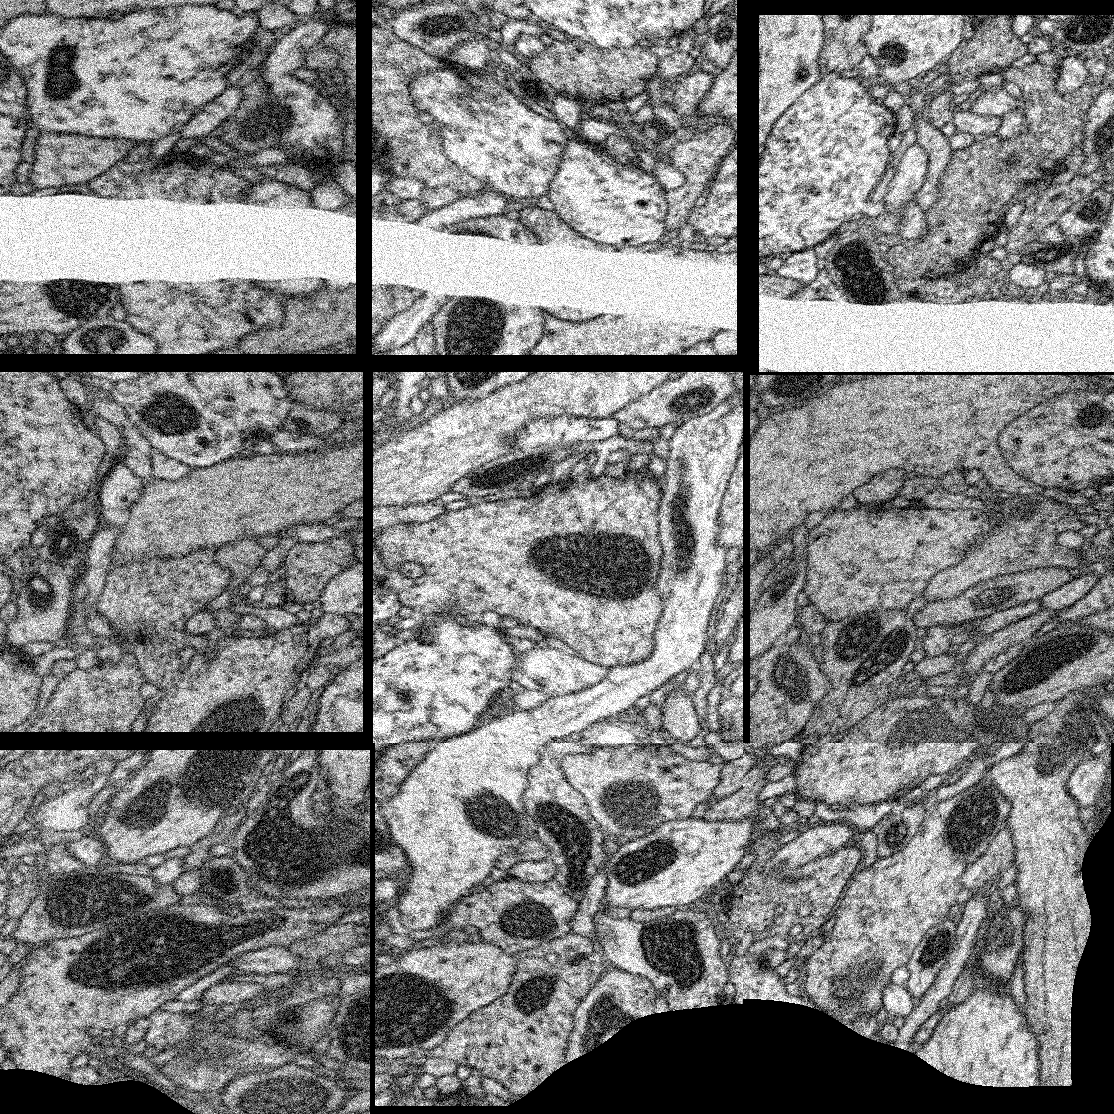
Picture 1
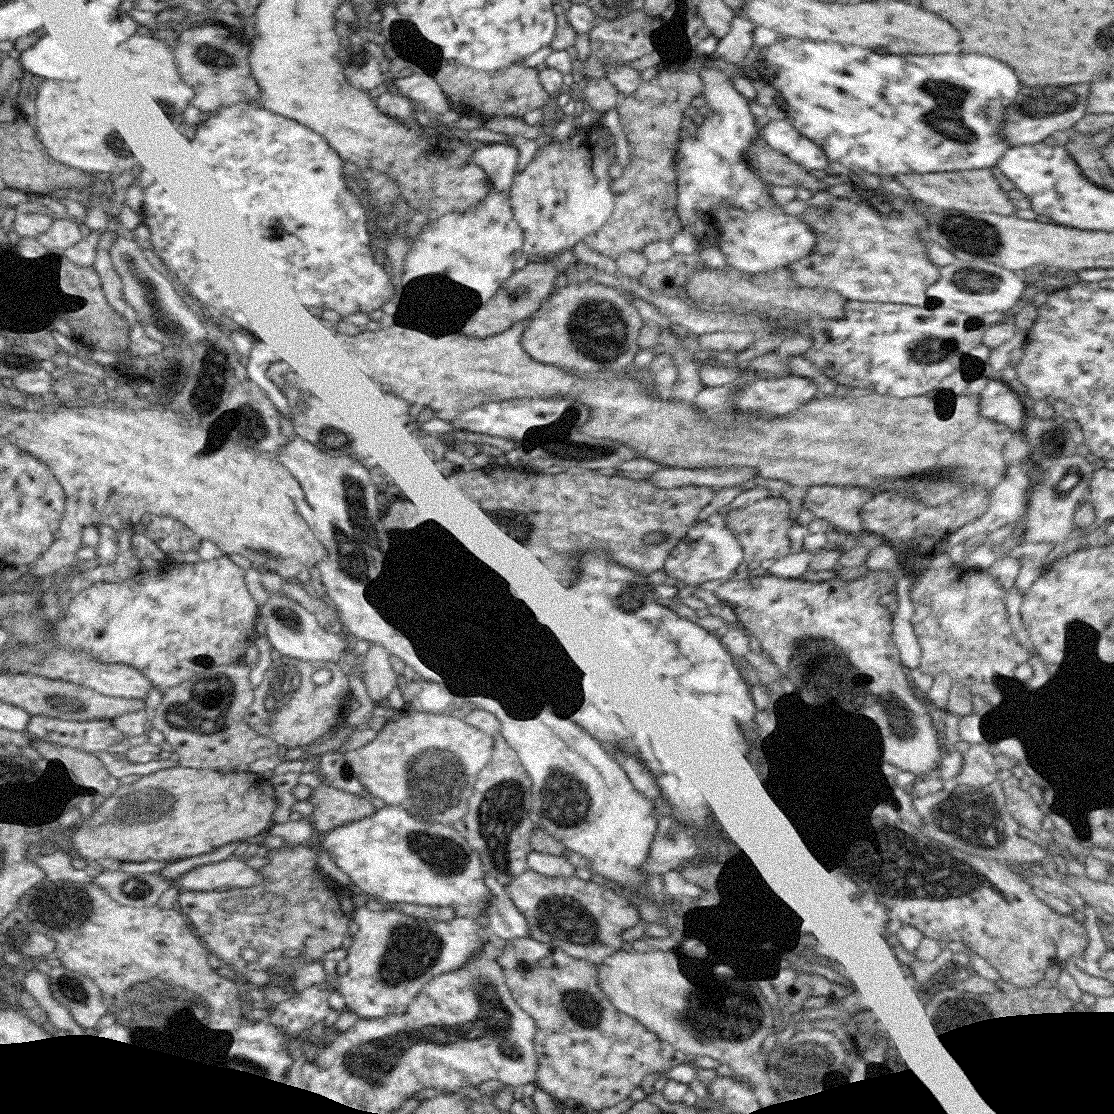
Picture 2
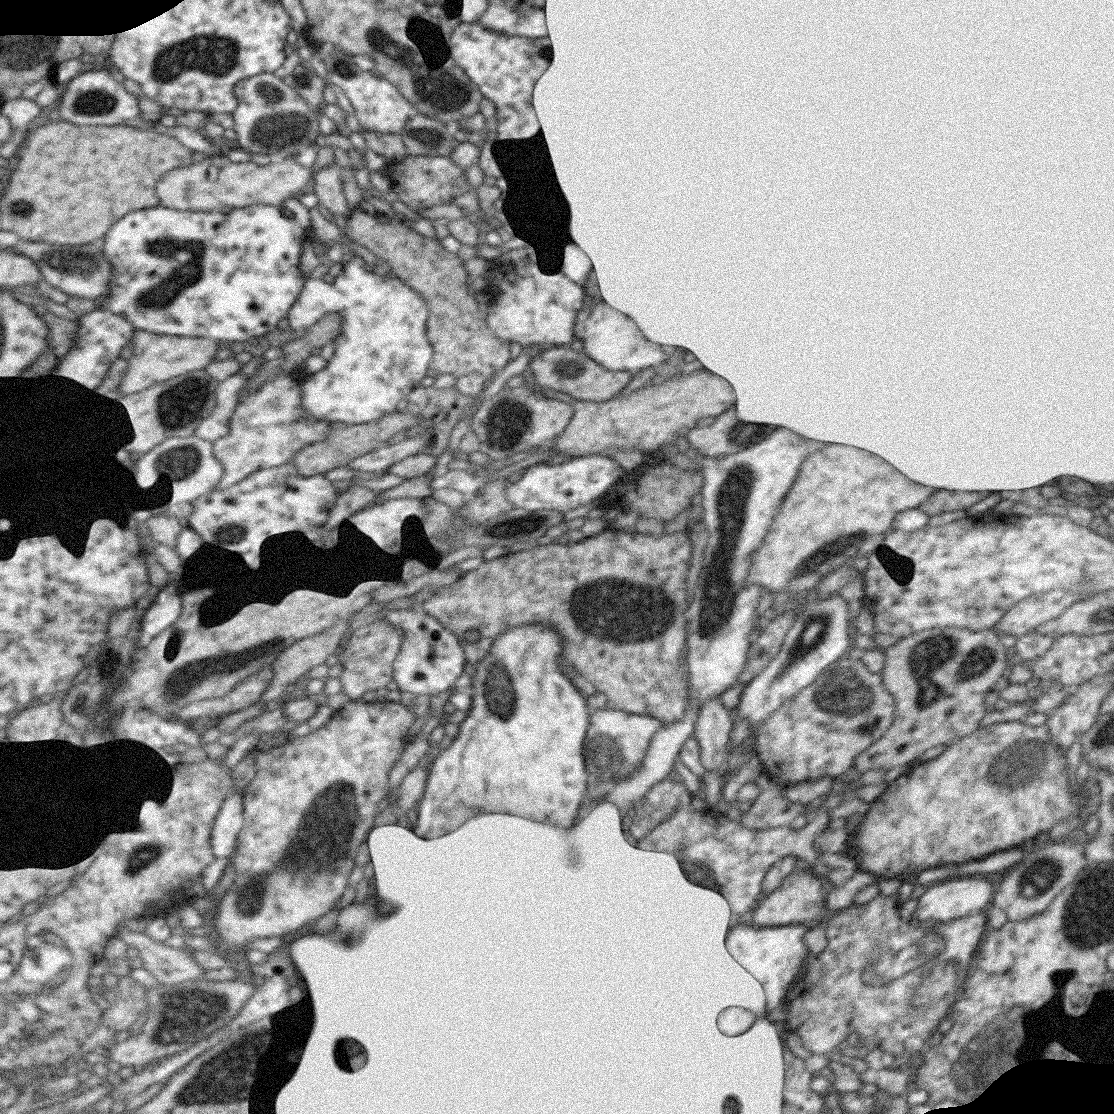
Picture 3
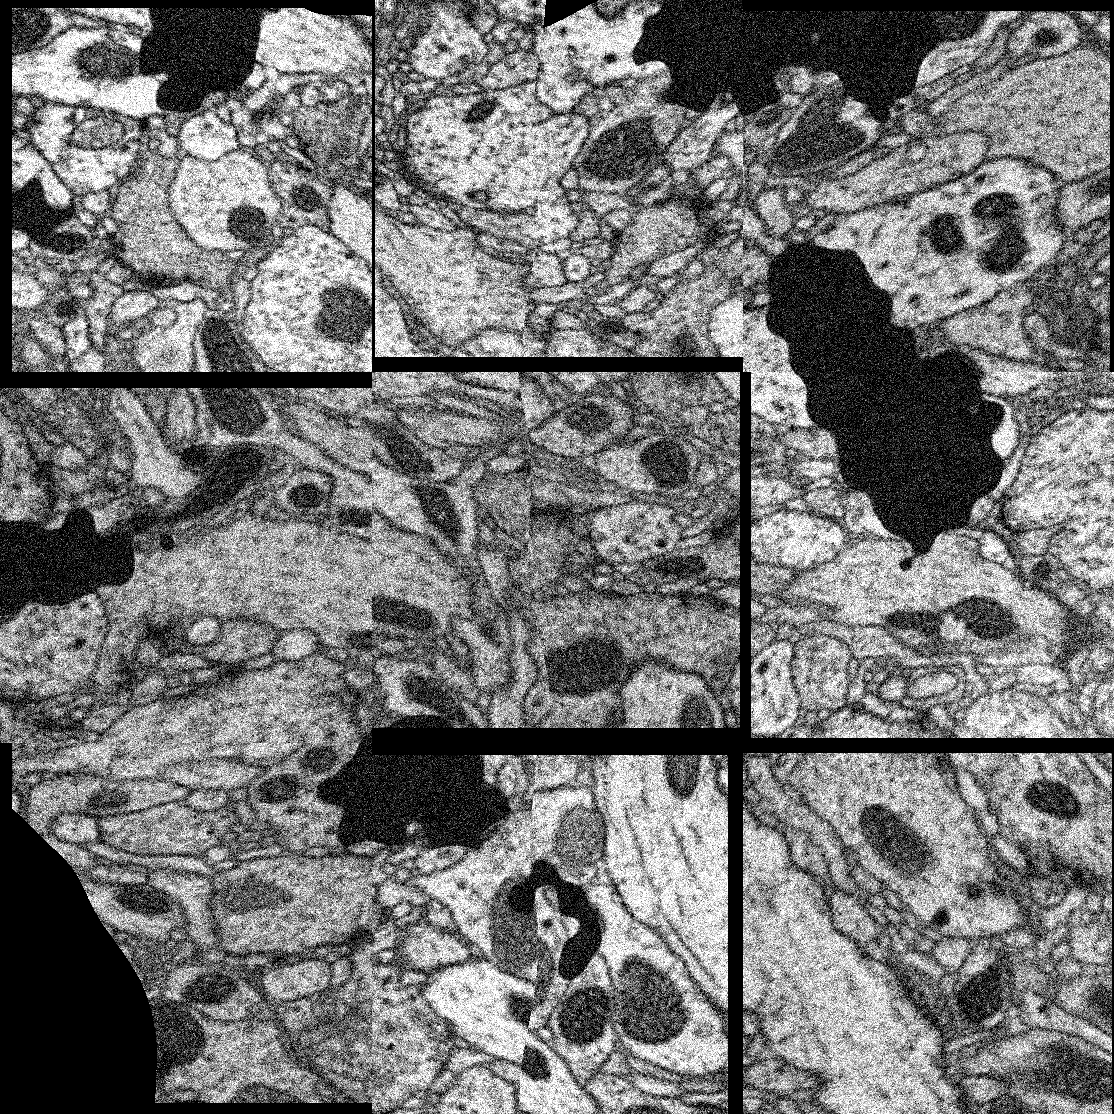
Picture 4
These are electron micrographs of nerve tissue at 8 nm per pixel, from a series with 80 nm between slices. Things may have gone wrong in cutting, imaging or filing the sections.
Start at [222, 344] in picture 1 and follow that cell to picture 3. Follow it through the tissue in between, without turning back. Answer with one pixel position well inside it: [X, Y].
[271, 428]

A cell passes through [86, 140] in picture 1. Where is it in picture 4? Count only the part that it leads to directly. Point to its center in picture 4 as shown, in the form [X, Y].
[995, 325]

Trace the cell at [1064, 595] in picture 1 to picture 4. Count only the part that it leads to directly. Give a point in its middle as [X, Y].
[78, 829]

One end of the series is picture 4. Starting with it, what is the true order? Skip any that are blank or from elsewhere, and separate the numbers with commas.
4, 3, 2, 1

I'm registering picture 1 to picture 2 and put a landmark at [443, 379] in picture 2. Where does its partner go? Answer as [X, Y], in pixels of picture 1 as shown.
[613, 377]

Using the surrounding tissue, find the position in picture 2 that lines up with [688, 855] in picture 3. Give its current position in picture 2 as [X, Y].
[423, 742]

